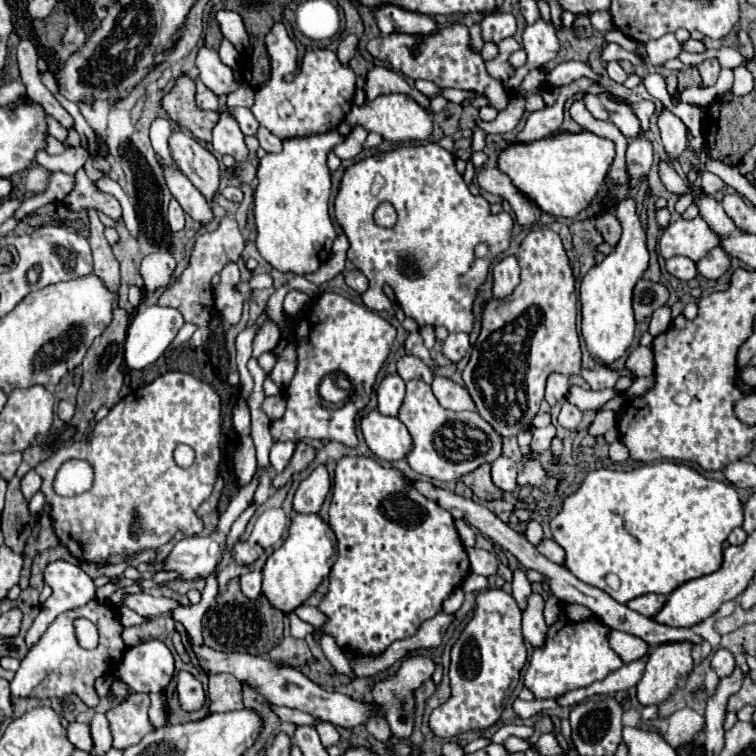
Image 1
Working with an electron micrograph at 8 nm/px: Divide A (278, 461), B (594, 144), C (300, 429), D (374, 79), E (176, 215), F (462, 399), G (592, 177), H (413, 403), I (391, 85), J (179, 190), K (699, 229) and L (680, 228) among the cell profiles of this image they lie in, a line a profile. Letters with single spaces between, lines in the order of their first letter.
A
B G
C
D I
E
F
H
J
K L

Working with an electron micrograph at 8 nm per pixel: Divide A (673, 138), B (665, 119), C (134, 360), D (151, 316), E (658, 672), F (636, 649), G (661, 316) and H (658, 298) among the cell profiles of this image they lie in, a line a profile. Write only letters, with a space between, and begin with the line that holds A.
A B
C D
E
F
G
H

